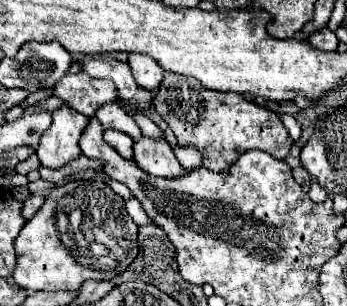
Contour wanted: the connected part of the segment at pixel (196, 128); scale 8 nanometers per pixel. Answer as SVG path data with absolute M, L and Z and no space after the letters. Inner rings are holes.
M164 72L164 80L154 96L156 112L174 130L180 146L196 146L204 156L204 166L212 172L224 172L244 154L248 148L268 148L278 160L284 160L290 152L290 136L280 116L244 96L228 96L206 90L194 78Z

